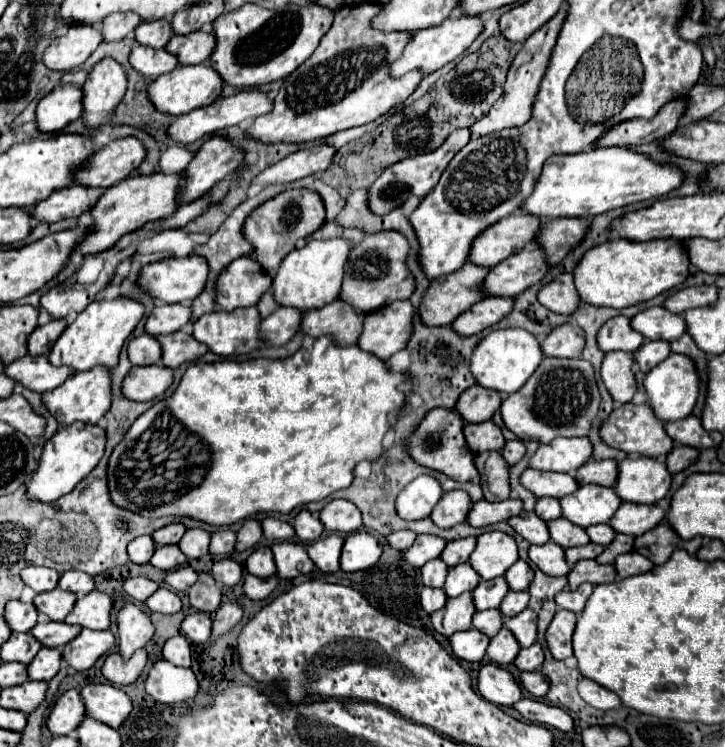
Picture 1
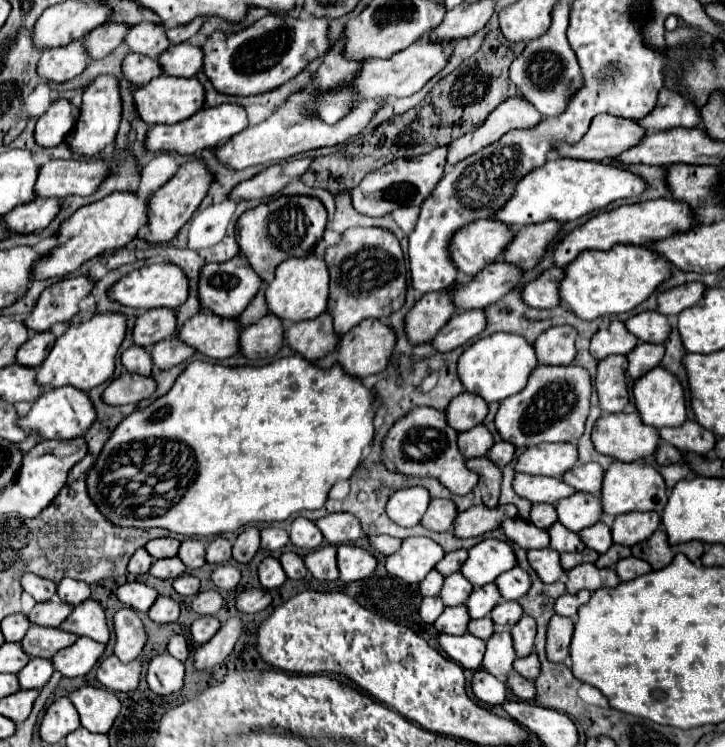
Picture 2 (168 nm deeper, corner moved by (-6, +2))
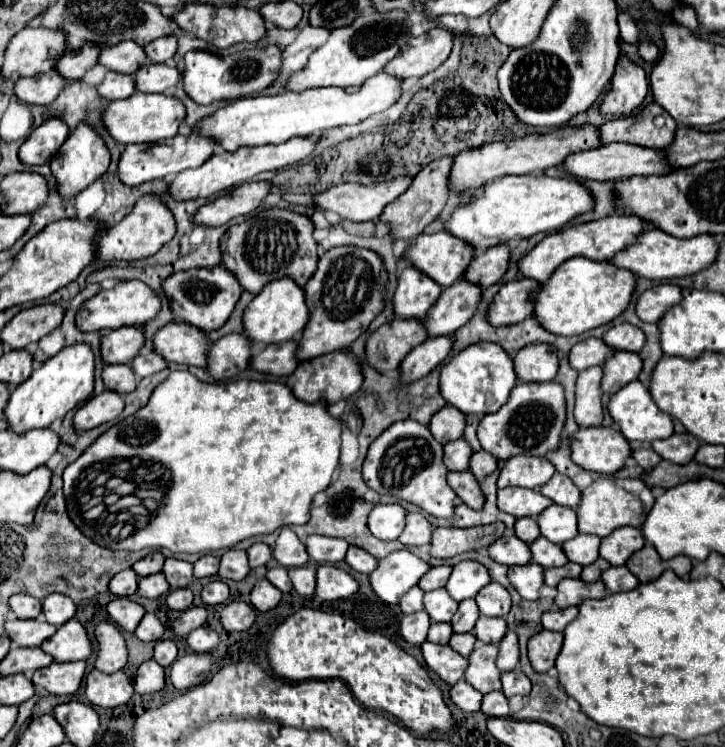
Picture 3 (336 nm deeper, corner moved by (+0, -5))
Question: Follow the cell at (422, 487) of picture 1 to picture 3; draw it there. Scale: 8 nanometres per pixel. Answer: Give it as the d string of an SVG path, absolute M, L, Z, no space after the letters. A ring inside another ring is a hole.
M400 503L376 505L368 517L368 527L378 539L390 541L398 539L400 531L404 531L404 519L406 519L406 509Z

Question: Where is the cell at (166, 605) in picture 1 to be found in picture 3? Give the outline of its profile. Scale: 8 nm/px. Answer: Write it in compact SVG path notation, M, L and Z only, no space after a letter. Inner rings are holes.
M146 613L144 619L140 621L140 625L136 627L134 635L140 639L140 641L158 641L162 635L164 635L164 625L160 623L160 619L154 615L154 613Z

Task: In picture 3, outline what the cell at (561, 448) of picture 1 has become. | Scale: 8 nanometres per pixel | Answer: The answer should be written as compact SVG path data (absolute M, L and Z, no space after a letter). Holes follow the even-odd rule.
M520 455L514 459L508 459L504 469L498 477L498 487L528 487L528 489L540 489L544 483L552 479L556 473L556 467L546 457L532 457L532 455Z

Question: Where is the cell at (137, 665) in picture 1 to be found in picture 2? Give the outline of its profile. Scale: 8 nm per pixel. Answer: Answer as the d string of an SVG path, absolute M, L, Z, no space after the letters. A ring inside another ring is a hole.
M114 654L104 658L102 664L96 670L96 680L102 684L102 688L110 692L132 692L138 686L142 662L120 662Z

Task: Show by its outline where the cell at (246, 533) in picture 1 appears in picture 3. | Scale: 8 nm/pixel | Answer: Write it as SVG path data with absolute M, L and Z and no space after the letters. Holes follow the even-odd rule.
M228 549L220 559L218 577L242 581L248 575L248 571L250 571L250 565L248 565L246 551L244 549Z

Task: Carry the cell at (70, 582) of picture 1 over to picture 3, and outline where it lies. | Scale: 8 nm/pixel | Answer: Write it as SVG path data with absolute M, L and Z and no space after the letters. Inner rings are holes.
M52 593L44 599L42 603L42 613L44 613L44 619L56 627L60 627L62 623L70 621L76 613L76 605L72 599L68 599L66 595L62 593Z

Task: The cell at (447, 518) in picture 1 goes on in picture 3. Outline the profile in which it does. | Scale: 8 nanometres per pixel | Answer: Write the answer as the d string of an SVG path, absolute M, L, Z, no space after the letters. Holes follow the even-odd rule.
M408 513L406 515L406 529L398 537L400 543L406 547L420 547L430 543L432 539L432 525L422 513Z

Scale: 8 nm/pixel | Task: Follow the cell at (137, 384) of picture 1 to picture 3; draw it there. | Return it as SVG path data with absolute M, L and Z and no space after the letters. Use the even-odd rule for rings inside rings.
M104 391L96 397L90 397L74 415L76 431L94 429L102 423L114 421L124 411L124 399L116 391Z

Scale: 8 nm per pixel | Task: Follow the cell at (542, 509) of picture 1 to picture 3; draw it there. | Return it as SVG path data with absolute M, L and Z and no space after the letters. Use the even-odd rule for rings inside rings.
M532 517L518 519L514 531L516 531L516 537L520 537L526 543L532 543L532 541L536 541L540 537L540 527L538 527L536 519L532 519Z

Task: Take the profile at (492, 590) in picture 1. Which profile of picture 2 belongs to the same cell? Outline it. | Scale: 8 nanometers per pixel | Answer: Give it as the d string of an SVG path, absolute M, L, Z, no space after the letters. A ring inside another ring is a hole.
M486 584L478 590L474 590L466 602L466 608L468 608L468 616L472 620L476 618L484 618L490 614L490 610L500 602L500 596L498 596L498 590L494 588L494 584Z

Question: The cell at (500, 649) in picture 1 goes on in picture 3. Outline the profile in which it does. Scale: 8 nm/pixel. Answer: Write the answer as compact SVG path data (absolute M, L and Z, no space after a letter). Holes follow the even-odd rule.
M480 643L468 657L470 665L464 673L464 679L484 695L490 691L498 691L502 687L500 669L496 667L496 655L498 647L494 643Z

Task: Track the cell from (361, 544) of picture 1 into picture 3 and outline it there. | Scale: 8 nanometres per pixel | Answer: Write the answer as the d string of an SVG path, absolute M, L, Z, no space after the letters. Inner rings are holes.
M320 563L316 573L316 595L324 601L336 601L336 599L348 599L358 591L356 577L342 569L332 567L332 563Z

